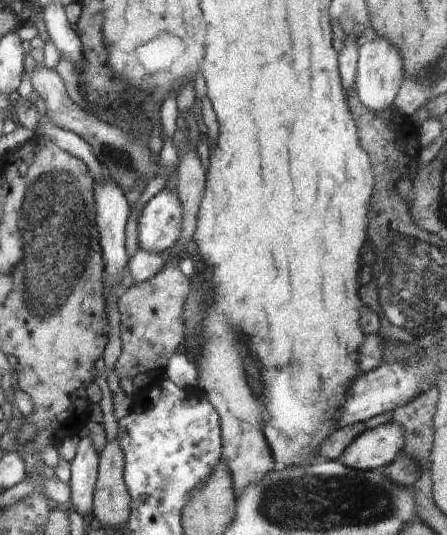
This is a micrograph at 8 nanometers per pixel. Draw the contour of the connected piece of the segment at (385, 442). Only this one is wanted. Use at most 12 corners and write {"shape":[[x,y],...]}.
{"shape":[[391,421],[364,431],[338,460],[377,470],[402,454],[403,429]]}

